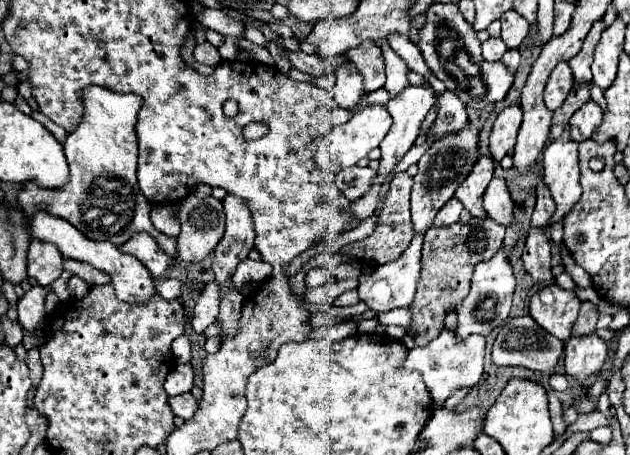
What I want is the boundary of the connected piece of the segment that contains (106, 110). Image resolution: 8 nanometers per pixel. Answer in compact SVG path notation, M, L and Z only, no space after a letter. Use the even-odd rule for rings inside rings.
M86 87L80 91L84 105L84 117L80 123L66 135L66 157L70 165L70 179L60 189L44 189L34 181L24 183L18 201L26 215L32 215L40 209L70 221L78 231L96 241L110 241L114 245L124 245L134 233L150 233L158 245L168 249L176 257L176 239L158 231L150 221L152 205L138 189L136 179L136 159L138 159L138 141L136 141L136 115L142 107L140 95L116 93L104 87Z

